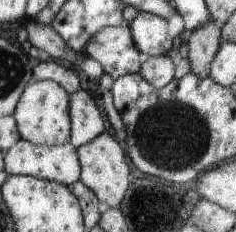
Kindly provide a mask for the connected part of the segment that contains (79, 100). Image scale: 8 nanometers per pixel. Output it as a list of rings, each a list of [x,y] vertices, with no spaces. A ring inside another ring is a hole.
[[[80,89],[72,93],[70,144],[78,148],[89,143],[105,130],[105,119],[95,107],[93,97]]]

